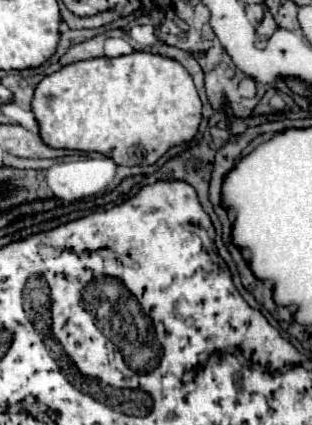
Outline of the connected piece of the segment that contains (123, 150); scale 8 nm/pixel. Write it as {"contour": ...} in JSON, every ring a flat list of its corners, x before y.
{"contour":[[134,51,130,55,122,55,122,57,116,57,116,59,96,57,96,59,86,59,86,61,78,61,78,63,62,67,58,73,52,73,52,75,48,75,40,81,40,85,36,87,34,101,32,101,32,111,38,119,40,135,42,135,42,139,46,139,46,143,50,143,50,147,78,149,78,151,98,151,98,153,104,153,104,155,112,157,118,165,154,165,174,145,182,145,182,143,192,141,196,137,198,125,202,121,202,101,196,93,196,87,194,87,194,81,190,77,190,73,174,59,166,59,162,55,144,53,144,51]]}

